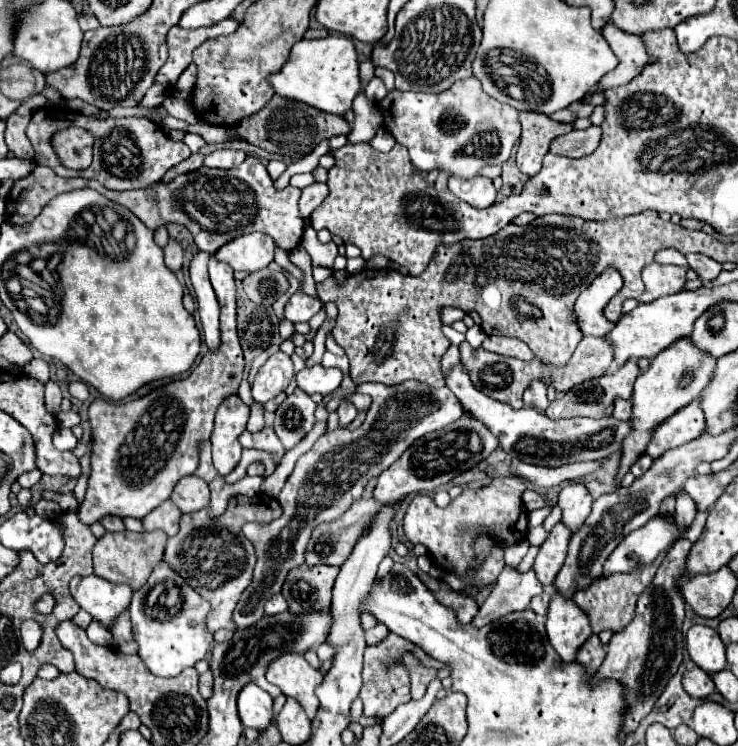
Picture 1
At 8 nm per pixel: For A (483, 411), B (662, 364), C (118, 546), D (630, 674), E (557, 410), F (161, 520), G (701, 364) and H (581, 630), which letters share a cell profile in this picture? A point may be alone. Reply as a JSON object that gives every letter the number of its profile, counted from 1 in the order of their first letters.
{"A":1,"B":2,"C":3,"D":4,"E":5,"F":6,"G":2,"H":7}

